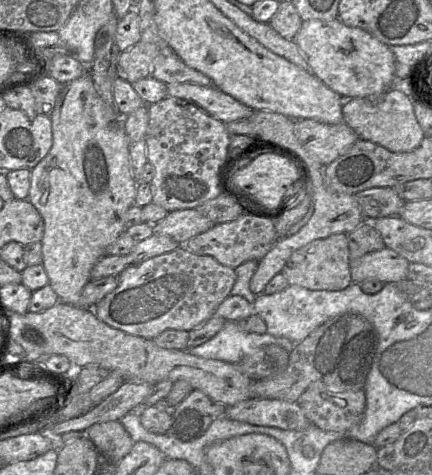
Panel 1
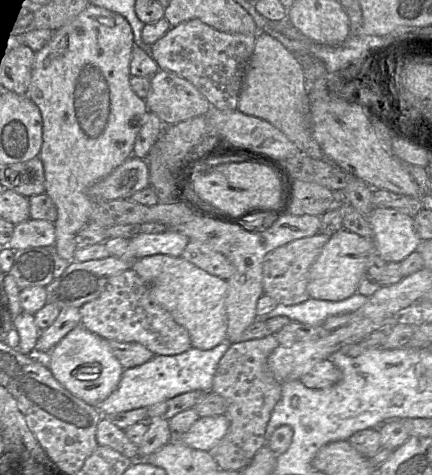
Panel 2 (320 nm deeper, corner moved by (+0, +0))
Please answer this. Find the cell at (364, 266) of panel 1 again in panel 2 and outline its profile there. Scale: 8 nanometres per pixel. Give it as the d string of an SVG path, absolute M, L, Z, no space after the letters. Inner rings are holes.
M345 229L330 236L309 271L307 291L310 298L340 301L355 294L361 278L367 273L367 259L374 250L372 239Z

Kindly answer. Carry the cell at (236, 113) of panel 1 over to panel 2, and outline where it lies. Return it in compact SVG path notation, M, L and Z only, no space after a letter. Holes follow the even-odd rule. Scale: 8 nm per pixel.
M159 69L150 79L145 103L164 126L170 126L193 117L205 116L211 105L187 79Z

